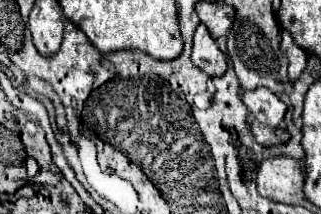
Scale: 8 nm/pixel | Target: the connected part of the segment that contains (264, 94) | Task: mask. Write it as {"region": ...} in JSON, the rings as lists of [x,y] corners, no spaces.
{"region":[[[267,88],[259,90],[241,90],[239,92],[241,102],[249,108],[251,116],[267,126],[279,126],[283,122],[283,116],[287,112],[287,106]]]}

